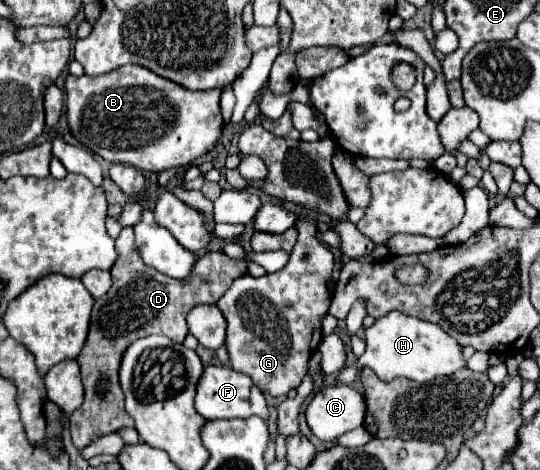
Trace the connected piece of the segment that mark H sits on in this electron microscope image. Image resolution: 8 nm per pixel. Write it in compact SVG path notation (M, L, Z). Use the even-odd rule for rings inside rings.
M390 311L382 319L376 319L372 327L364 329L366 351L357 361L340 371L338 381L352 383L362 367L370 367L382 381L392 381L396 377L406 377L418 383L432 381L436 377L450 375L464 367L460 345L446 335L438 325L422 321L418 317L408 317L400 311Z

